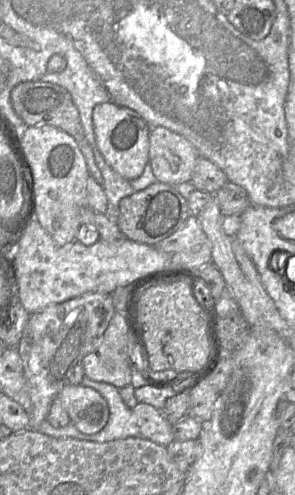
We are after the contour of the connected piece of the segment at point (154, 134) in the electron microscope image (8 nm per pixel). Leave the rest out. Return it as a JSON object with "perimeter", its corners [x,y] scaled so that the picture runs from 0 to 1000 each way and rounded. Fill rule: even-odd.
{"perimeter":[[[559,257],[512,259],[505,329],[532,366],[573,374],[644,368],[671,319],[664,299],[610,271]]]}

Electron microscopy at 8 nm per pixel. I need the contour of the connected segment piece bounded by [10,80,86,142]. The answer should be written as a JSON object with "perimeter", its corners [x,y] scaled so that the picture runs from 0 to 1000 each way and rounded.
{"perimeter":[[[139,162],[81,164],[41,180],[34,196],[47,224],[88,255],[183,255],[241,273],[261,287],[292,287],[264,220],[220,178]]]}

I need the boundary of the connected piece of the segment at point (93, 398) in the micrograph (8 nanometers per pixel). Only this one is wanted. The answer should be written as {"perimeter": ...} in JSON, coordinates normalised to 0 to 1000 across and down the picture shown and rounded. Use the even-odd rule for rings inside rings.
{"perimeter":[[[227,776],[193,804],[231,834],[237,855],[285,877],[339,873],[369,848],[359,808],[305,782]]]}

